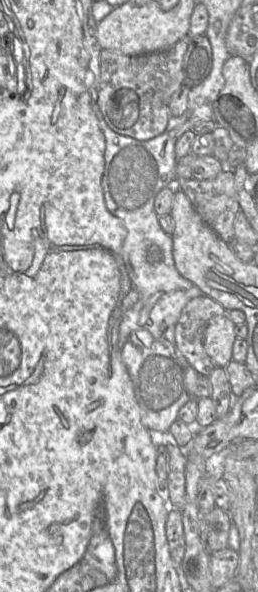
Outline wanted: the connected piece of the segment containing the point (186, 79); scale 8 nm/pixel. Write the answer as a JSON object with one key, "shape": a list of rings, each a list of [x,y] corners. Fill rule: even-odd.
{"shape":[[[207,36],[189,37],[182,62],[182,84],[191,89],[201,84],[211,72],[212,61],[212,47]]]}

